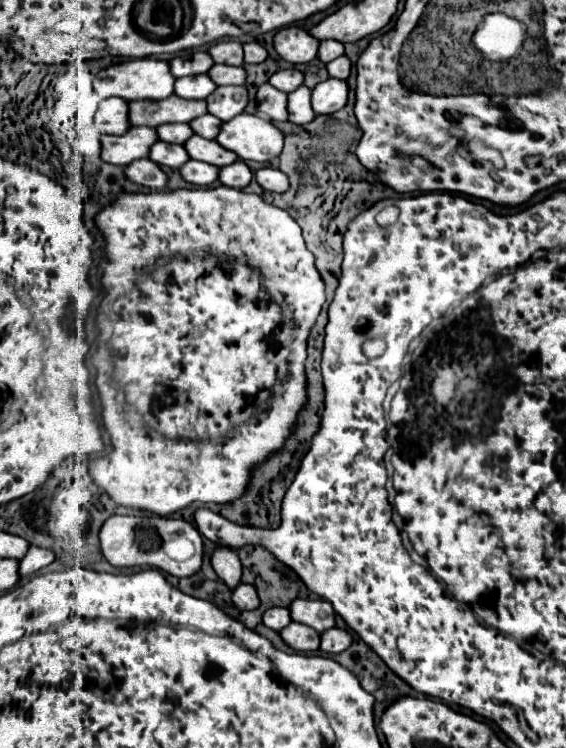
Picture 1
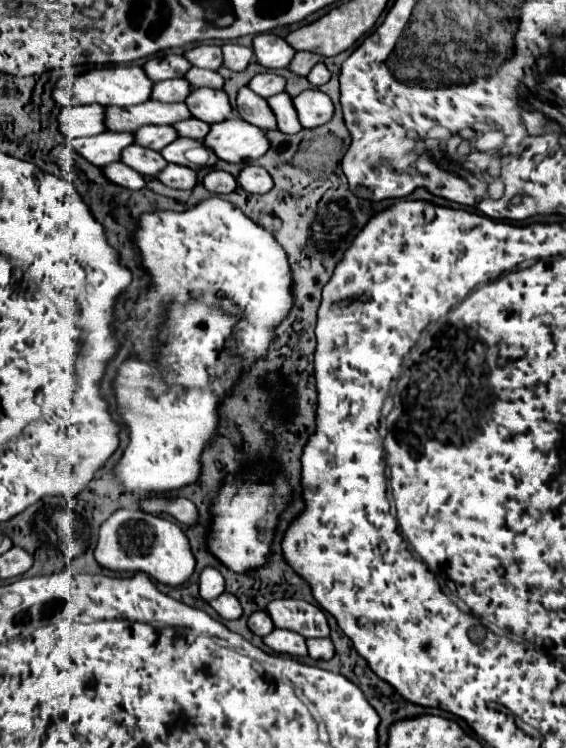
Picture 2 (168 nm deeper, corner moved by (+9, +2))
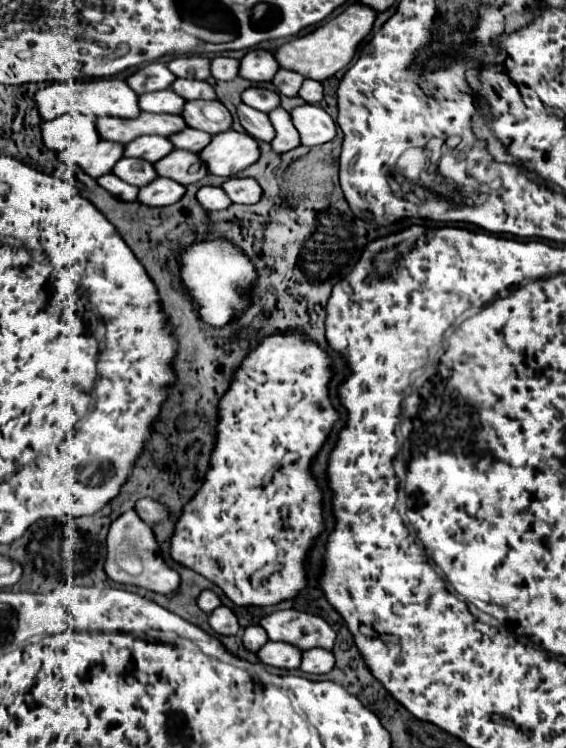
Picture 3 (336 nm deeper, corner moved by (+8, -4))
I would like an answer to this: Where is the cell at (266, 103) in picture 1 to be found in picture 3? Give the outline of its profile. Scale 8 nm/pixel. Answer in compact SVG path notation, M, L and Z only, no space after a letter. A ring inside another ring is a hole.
M239 104L237 106L237 116L241 126L247 130L247 134L251 134L255 140L263 140L263 142L271 142L275 132L273 126L269 124L267 114L247 106L247 104Z

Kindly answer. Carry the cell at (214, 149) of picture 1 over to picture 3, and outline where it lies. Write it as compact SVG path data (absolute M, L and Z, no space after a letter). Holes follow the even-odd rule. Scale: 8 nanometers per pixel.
M173 150L169 156L165 156L165 160L159 160L155 164L155 170L159 172L159 176L171 178L171 180L175 180L175 182L179 182L183 186L199 182L207 174L207 168L199 160L199 156L193 154L193 152L187 152L187 150ZM193 164L199 164L199 170L191 174L189 168Z

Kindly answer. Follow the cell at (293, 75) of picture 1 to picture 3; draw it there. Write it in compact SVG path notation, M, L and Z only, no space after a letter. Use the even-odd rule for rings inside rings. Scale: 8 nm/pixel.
M251 86L247 88L243 94L241 94L243 102L259 112L265 112L269 114L275 106L279 106L279 94L277 92L271 92L271 90L265 90L265 88L257 88L257 86Z

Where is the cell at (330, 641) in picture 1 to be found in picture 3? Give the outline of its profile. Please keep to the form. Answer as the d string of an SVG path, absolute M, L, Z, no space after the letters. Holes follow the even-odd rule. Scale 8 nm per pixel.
M311 648L311 650L303 652L299 668L305 674L327 674L327 672L331 672L333 666L335 666L335 658L333 658L333 654L329 650Z

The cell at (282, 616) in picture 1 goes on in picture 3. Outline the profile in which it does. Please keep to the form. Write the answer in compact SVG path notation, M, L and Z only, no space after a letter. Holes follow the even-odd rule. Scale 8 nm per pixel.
M253 624L253 626L247 626L245 632L243 632L243 646L249 650L249 652L257 652L261 646L265 646L267 642L267 632L259 626L259 624Z

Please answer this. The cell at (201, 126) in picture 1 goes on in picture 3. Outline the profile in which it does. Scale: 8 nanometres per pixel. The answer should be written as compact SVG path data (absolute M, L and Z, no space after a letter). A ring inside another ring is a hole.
M185 128L183 132L177 132L173 136L169 136L171 144L175 148L181 148L181 150L189 150L193 154L199 154L209 142L211 142L211 136L201 132L201 130L193 130L193 128Z

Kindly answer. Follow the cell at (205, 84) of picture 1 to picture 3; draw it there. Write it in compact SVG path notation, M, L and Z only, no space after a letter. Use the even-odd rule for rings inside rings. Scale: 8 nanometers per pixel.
M169 88L139 96L139 108L143 112L153 112L153 114L181 114L183 104L185 100Z

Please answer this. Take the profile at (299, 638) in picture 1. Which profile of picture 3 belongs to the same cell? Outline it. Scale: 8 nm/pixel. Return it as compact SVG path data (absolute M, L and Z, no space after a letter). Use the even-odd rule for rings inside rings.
M267 642L257 652L257 658L265 666L275 666L281 670L295 670L301 664L301 650L283 642Z

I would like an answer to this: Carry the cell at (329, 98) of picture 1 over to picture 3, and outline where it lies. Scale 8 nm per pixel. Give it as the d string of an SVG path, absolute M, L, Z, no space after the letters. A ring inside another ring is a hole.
M303 104L299 108L293 108L291 120L299 132L303 146L319 146L333 140L335 136L335 122L321 106Z

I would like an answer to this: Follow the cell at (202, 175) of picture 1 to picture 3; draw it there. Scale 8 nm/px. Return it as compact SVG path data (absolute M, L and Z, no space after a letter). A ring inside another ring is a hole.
M155 178L151 184L147 184L139 190L137 202L145 204L149 208L163 208L163 206L171 206L171 204L179 202L183 194L185 194L185 186L181 186L169 178Z

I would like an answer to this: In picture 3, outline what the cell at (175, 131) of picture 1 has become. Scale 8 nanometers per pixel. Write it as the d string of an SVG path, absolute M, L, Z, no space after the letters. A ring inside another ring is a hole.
M141 136L125 144L125 156L143 158L143 160L149 160L151 164L165 158L171 150L173 150L173 144L163 136Z

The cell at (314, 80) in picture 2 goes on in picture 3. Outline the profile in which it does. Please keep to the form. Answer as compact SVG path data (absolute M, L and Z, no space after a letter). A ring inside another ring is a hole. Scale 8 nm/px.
M305 80L301 90L299 90L299 96L309 102L309 104L319 104L321 98L323 98L323 86L319 82L313 82L313 80Z

